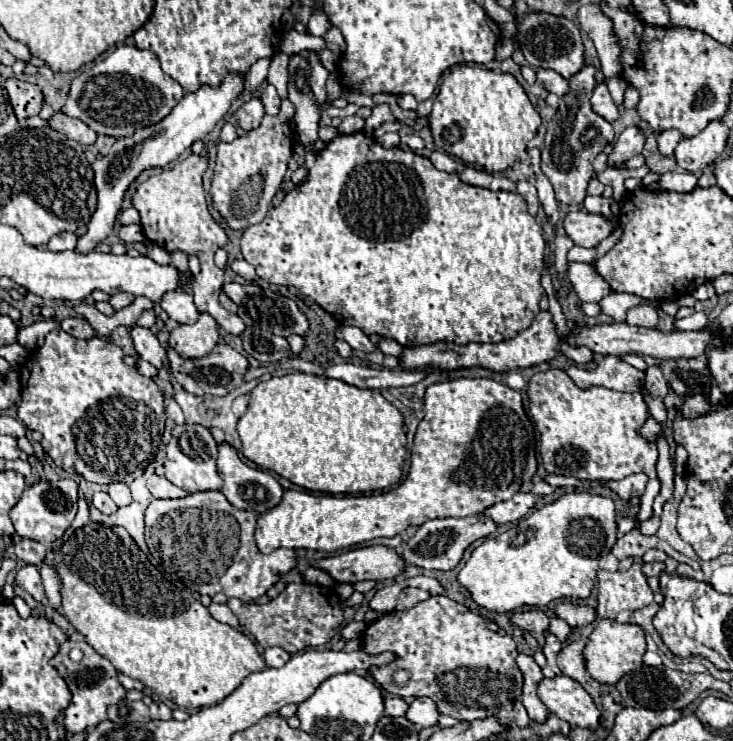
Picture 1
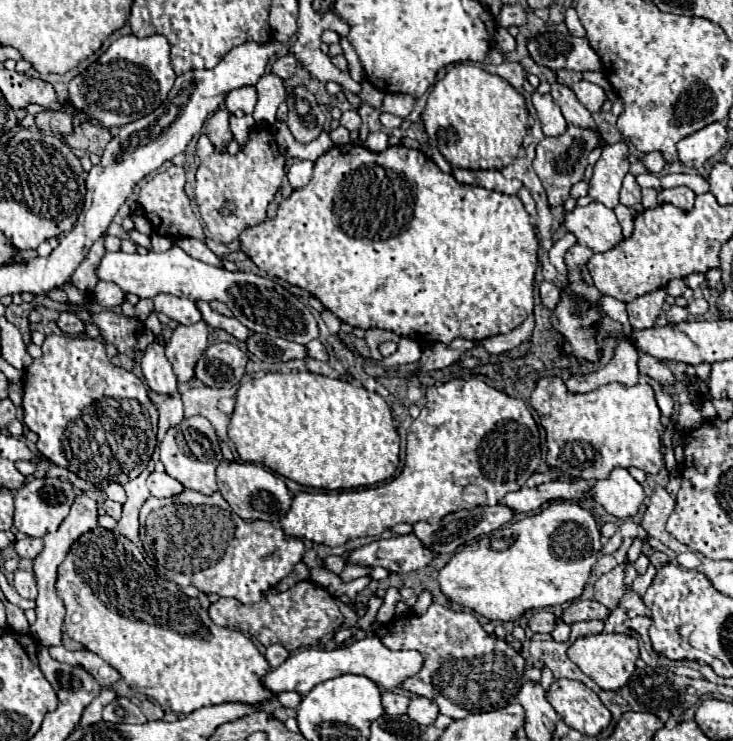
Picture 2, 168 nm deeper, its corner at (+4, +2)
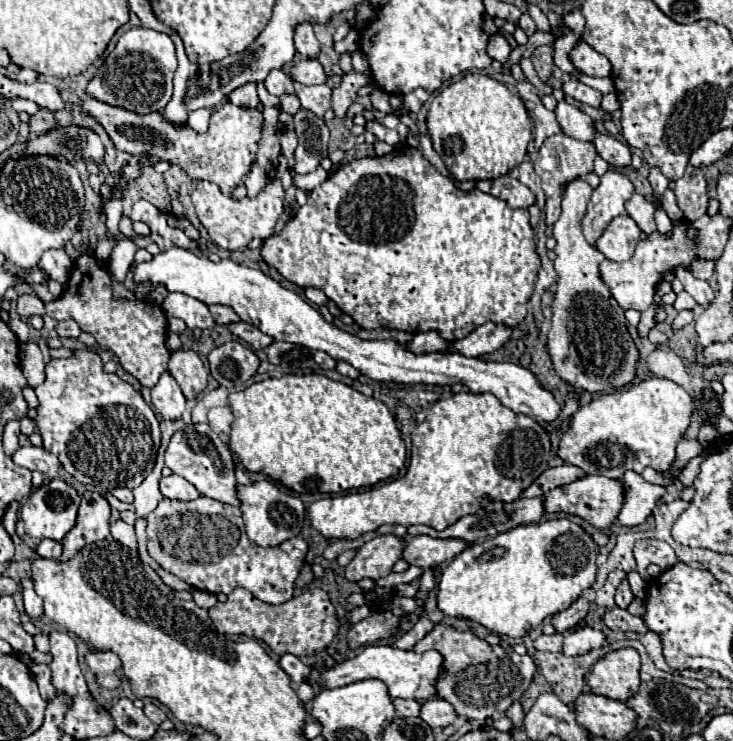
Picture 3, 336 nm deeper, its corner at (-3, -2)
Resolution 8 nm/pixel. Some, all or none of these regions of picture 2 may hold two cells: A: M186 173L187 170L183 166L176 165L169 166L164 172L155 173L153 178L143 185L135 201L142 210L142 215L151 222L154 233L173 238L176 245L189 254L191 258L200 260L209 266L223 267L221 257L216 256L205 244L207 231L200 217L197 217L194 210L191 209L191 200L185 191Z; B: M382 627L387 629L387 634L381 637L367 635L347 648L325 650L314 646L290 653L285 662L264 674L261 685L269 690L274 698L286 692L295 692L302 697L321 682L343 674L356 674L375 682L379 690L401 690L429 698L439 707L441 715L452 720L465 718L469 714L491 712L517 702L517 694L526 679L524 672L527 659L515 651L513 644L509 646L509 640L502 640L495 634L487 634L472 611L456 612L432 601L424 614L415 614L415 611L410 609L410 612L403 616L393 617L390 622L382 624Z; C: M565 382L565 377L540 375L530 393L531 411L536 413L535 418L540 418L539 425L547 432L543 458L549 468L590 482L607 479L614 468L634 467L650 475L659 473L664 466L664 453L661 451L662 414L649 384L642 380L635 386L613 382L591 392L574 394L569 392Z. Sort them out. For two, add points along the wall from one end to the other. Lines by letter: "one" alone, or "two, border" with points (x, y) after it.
A: two, border (175, 240), (178, 237), (195, 237), (203, 241)
B: two, border (380, 637), (391, 649), (415, 649), (422, 656), (421, 667), (407, 677), (399, 689)
C: one

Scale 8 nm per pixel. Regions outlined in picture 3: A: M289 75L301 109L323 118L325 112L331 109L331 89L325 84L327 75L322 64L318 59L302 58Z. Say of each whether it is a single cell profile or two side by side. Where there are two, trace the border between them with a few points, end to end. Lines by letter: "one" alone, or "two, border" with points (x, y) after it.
A: two, border (292, 79), (306, 85), (324, 83)

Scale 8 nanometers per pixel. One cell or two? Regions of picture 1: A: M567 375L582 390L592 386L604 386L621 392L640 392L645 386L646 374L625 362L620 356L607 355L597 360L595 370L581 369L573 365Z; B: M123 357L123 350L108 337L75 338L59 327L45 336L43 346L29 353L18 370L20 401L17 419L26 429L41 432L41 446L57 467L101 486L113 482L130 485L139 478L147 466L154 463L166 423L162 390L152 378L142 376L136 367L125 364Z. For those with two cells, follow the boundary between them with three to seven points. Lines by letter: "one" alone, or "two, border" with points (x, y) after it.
A: one
B: one

